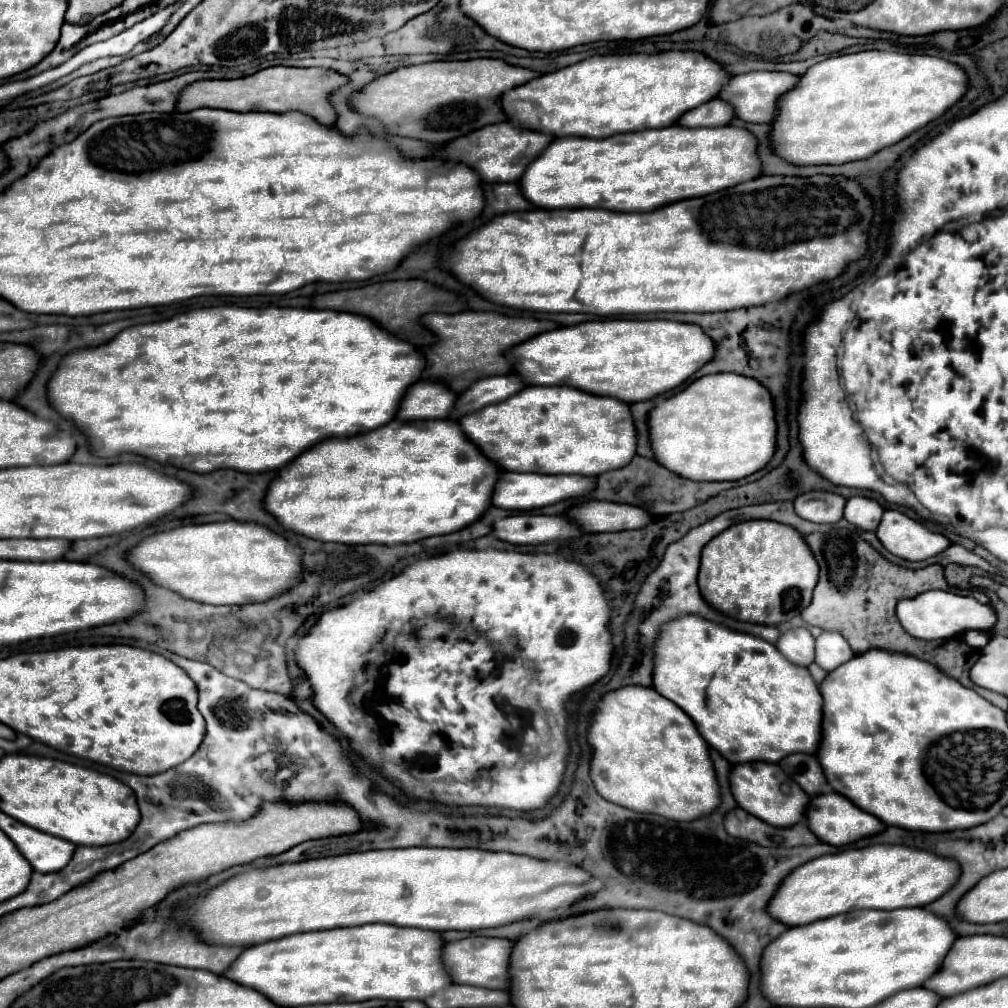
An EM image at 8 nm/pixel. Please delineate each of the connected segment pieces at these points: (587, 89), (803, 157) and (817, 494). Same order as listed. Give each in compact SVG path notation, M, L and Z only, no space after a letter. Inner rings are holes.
M666 50L658 54L610 54L592 56L578 64L566 66L552 74L530 80L526 86L514 88L502 106L512 122L518 122L530 130L548 132L554 136L594 136L608 138L610 134L622 134L628 130L644 130L674 124L682 114L718 98L722 86L730 82L730 72L716 60L696 50Z
M882 50L834 56L808 68L808 72L802 76L802 82L798 82L790 94L782 96L778 118L772 124L772 146L778 156L800 166L864 160L940 118L948 108L966 96L968 88L970 82L964 68L936 56Z
M810 490L794 500L796 514L804 520L818 522L818 524L834 524L842 520L844 506L846 506L844 496L824 490Z

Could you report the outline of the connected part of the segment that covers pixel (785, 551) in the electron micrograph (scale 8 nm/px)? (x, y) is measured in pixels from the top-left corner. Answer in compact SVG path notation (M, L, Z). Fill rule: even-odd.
M774 520L738 522L702 548L698 584L710 606L742 622L780 624L800 614L812 600L818 564L794 526Z

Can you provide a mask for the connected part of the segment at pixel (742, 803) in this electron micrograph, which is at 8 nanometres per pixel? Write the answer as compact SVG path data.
M744 762L734 764L730 768L730 790L738 806L756 818L762 818L764 822L770 822L772 826L790 826L790 822L800 822L804 818L804 810L808 806L810 796L804 794L804 790L786 774L782 774L778 764L766 764L766 762Z

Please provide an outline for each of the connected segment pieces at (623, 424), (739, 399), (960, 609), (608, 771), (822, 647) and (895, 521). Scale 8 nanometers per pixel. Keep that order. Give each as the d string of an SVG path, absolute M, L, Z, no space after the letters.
M526 386L526 390L460 420L464 434L502 470L538 474L600 476L626 466L636 454L638 436L630 404L572 386Z
M710 374L660 402L650 412L654 458L690 480L740 480L762 470L776 454L774 398L756 378Z
M928 590L918 594L916 598L898 600L896 616L900 624L908 630L908 634L922 640L952 638L966 630L990 630L996 624L996 612L990 606L980 604L972 596L958 596L944 590Z
M622 686L622 688L616 688L612 692L606 692L602 696L602 700L596 704L596 710L590 718L590 726L588 726L588 744L592 746L592 760L590 760L590 776L592 776L592 782L596 786L596 792L614 802L614 804L620 804L620 806L626 806L630 810L638 810L638 812L652 812L652 814L660 814L660 816L666 816L670 820L694 820L694 818L700 818L704 814L710 814L718 804L720 804L720 790L718 790L718 782L716 782L716 774L714 774L714 766L712 766L712 760L710 760L710 754L708 754L708 744L706 740L698 734L694 722L688 718L686 712L682 712L674 702L666 700L664 696L660 696L652 686Z
M824 630L816 638L816 656L814 656L814 662L818 662L818 666L822 666L824 670L830 672L836 666L844 664L846 660L850 660L852 656L854 656L854 652L850 650L848 642L838 632Z
M886 510L876 530L884 548L906 560L926 560L950 546L950 540L942 534L930 532L918 520L908 518L898 510Z

